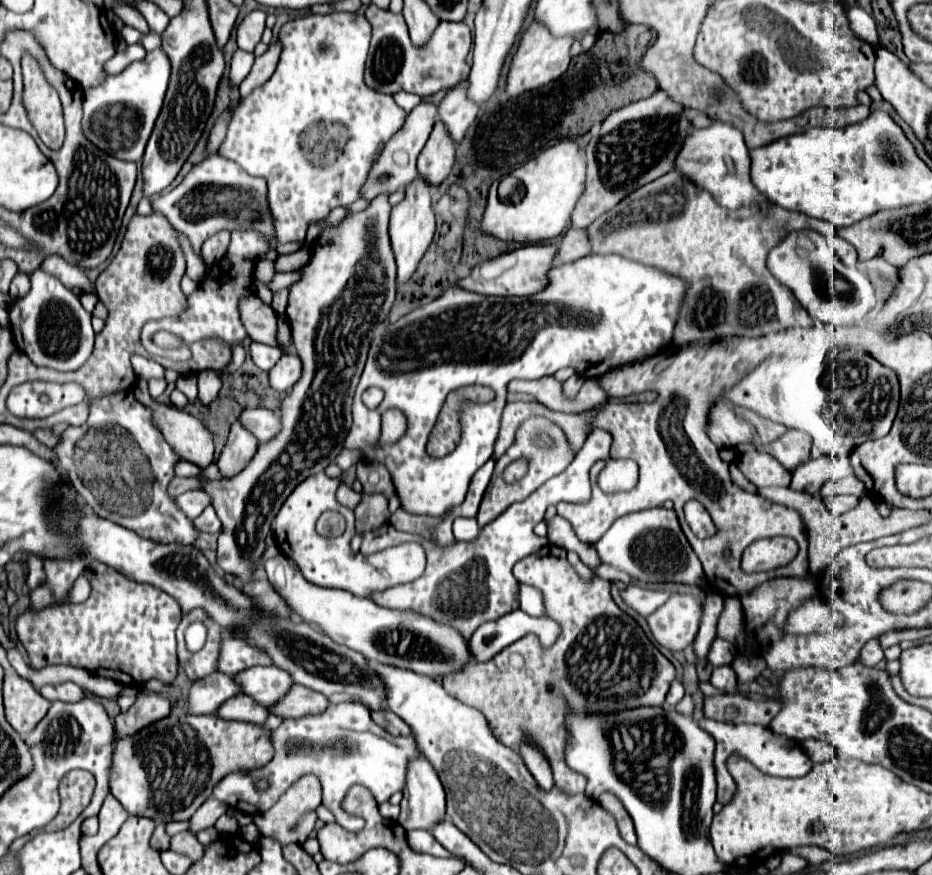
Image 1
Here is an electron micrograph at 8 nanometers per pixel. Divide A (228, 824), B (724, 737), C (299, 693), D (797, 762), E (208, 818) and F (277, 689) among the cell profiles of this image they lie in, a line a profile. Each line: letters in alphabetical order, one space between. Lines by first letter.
A
B D
C
E
F

